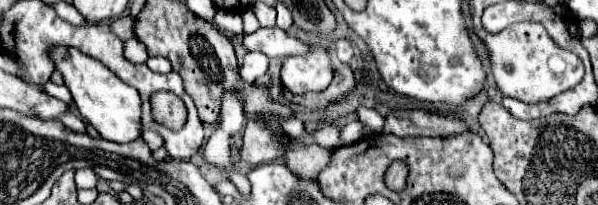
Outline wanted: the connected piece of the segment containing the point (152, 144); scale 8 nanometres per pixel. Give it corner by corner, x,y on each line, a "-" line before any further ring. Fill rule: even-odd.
147,130
142,133
142,138
145,140
152,152
163,146
163,138
155,130

